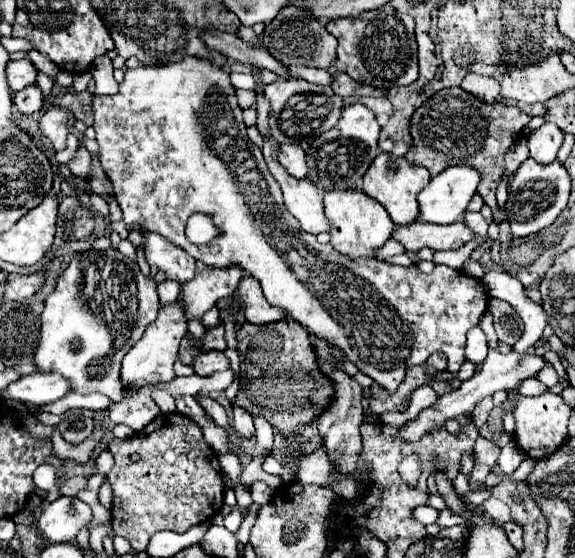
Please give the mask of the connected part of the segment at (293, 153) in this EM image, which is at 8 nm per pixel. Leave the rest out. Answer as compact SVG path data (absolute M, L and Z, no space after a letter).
M282 143L278 149L278 161L282 167L286 167L286 171L296 177L302 179L306 177L308 165L306 165L306 153L300 145L296 143Z

